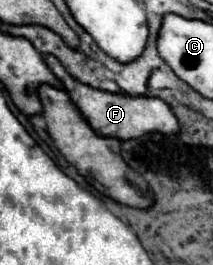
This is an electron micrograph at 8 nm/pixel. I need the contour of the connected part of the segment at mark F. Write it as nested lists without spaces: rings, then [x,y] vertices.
[[[44,55],[44,61],[48,69],[56,75],[56,79],[64,85],[66,93],[70,95],[72,103],[78,107],[82,117],[88,121],[88,125],[98,133],[106,137],[116,137],[116,139],[134,139],[144,133],[160,131],[160,133],[176,133],[178,131],[178,121],[170,109],[168,103],[164,103],[158,97],[144,97],[144,95],[126,95],[126,93],[108,93],[100,91],[94,87],[88,87],[76,79],[72,79],[62,63],[54,55]]]

